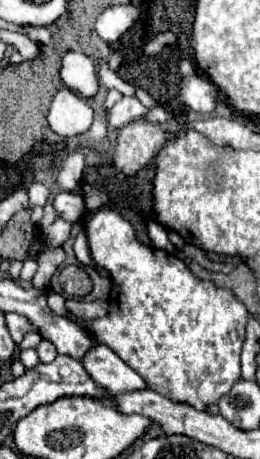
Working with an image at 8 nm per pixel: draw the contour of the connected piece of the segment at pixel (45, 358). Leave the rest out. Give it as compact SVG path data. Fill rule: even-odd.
M46 340L40 342L40 346L36 348L36 352L38 352L38 356L40 356L40 362L52 362L52 360L56 358L56 348L54 348L54 344L50 344L50 342L46 342Z

